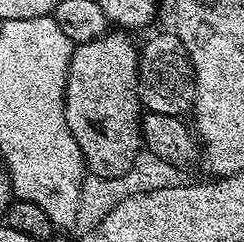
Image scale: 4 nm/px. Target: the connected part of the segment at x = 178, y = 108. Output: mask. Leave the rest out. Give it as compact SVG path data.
M175 32L156 33L148 42L144 49L139 50L140 74L138 75L138 95L141 106L149 113L158 115L170 115L171 117L183 118L184 113L191 114L196 103L196 76L192 74L192 60L188 58L186 47L182 39L176 37Z

